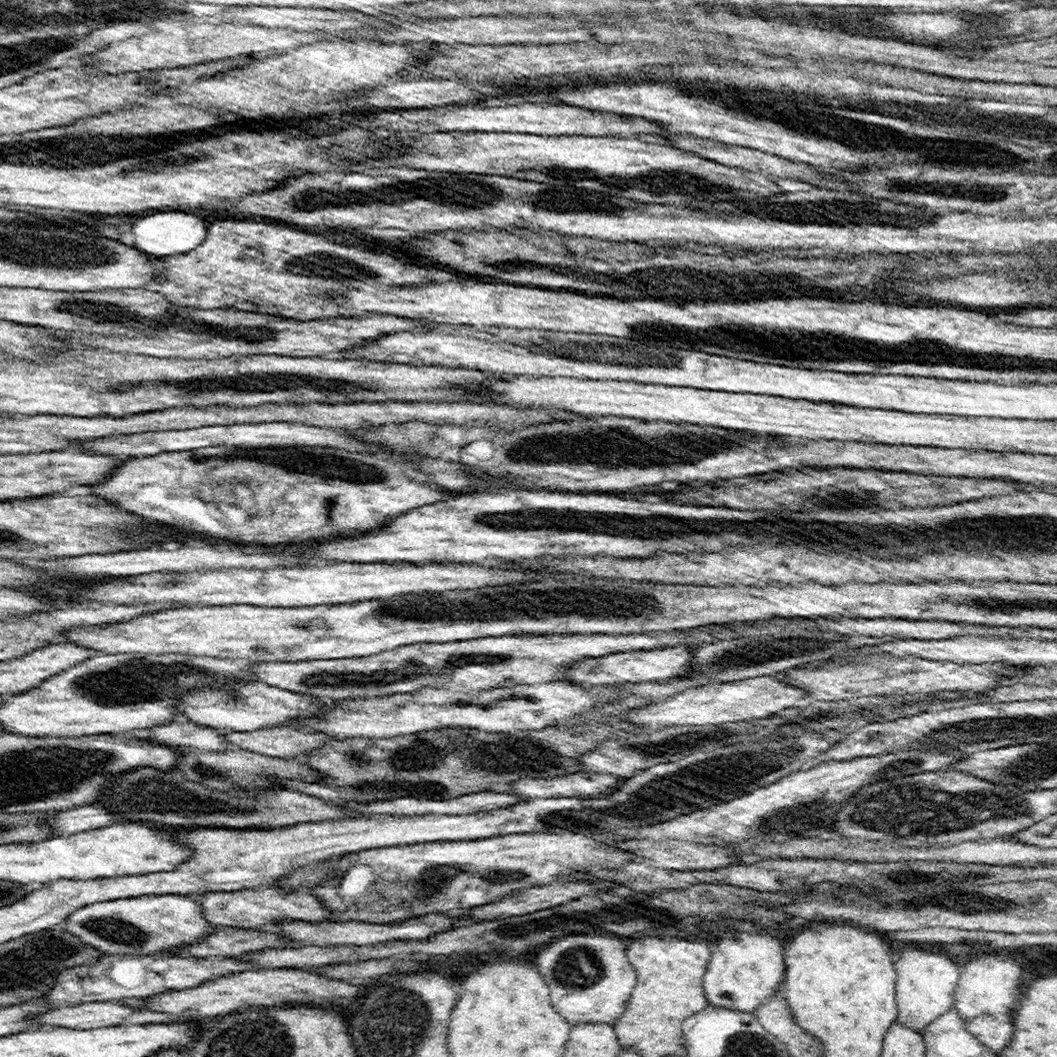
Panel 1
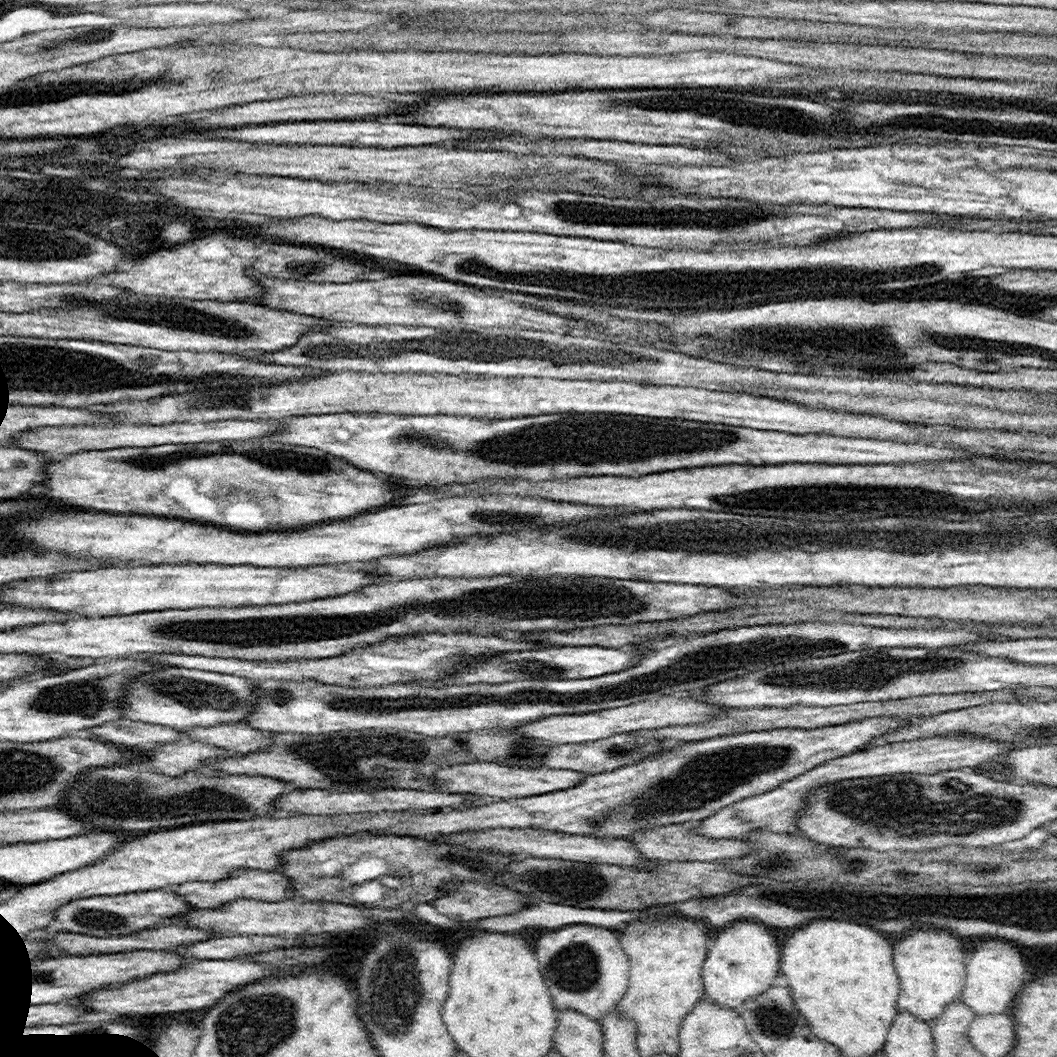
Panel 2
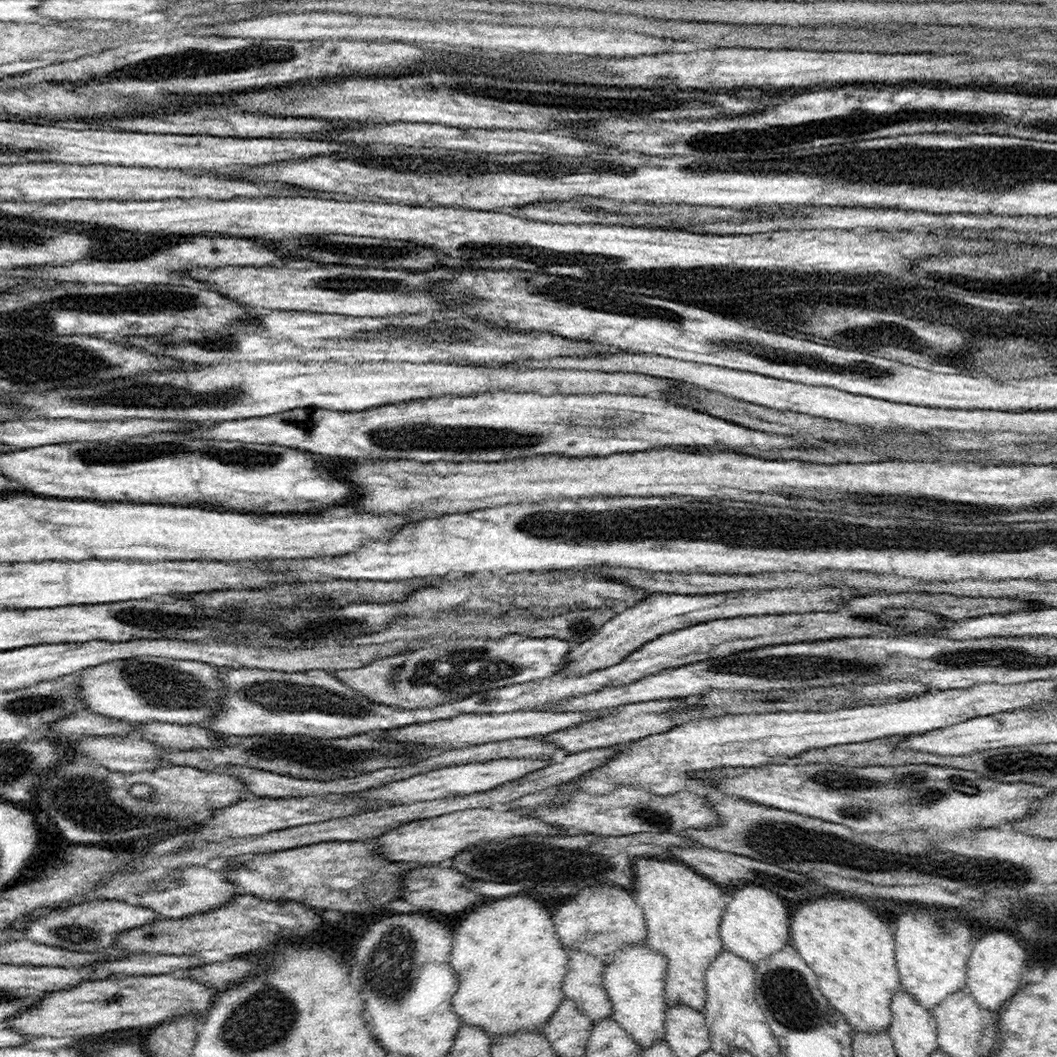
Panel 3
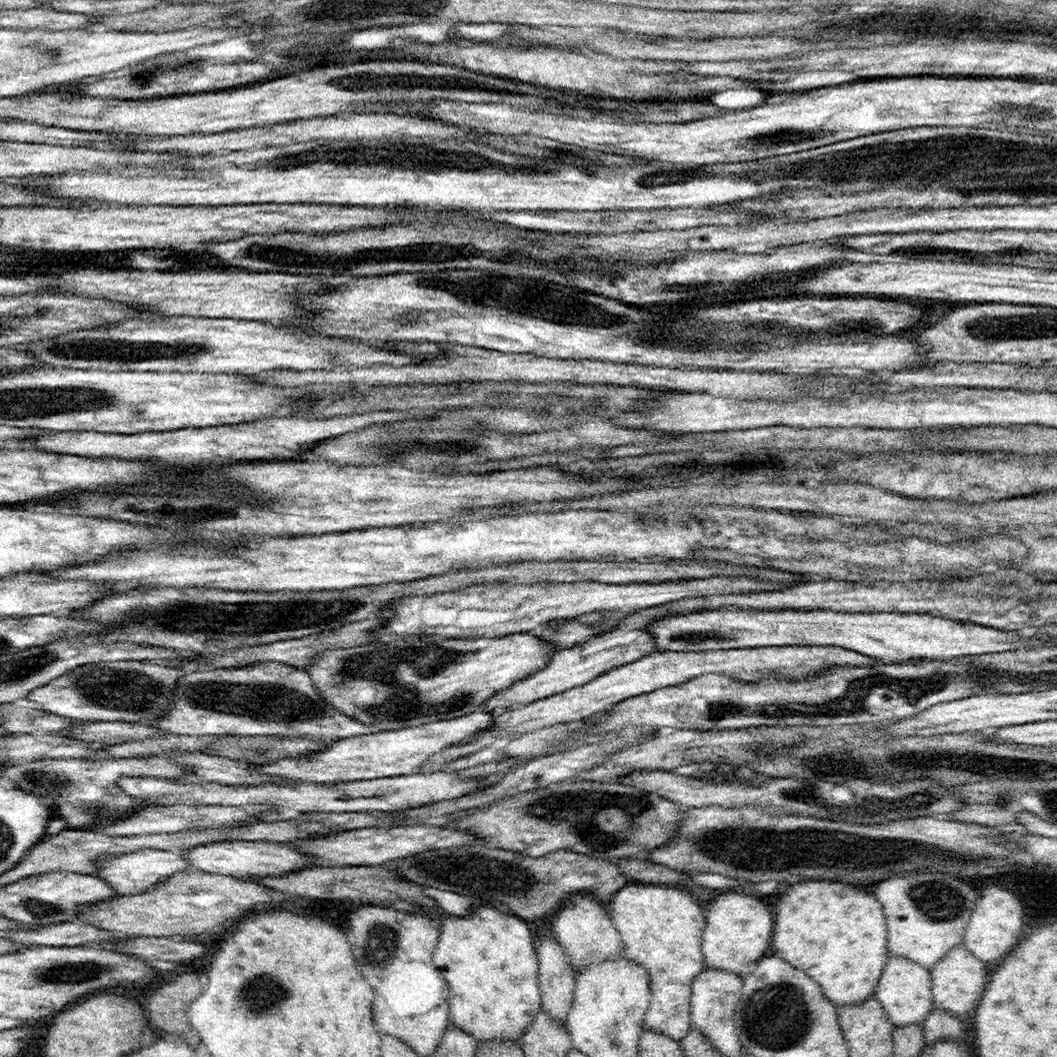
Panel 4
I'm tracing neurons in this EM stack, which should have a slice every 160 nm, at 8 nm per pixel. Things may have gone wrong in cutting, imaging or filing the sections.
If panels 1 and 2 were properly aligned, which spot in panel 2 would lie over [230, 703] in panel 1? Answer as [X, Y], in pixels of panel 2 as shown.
[233, 703]

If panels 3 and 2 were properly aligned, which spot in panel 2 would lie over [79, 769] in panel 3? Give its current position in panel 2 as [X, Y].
[75, 771]

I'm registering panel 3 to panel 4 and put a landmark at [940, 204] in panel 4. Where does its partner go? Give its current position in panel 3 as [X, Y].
[926, 220]

